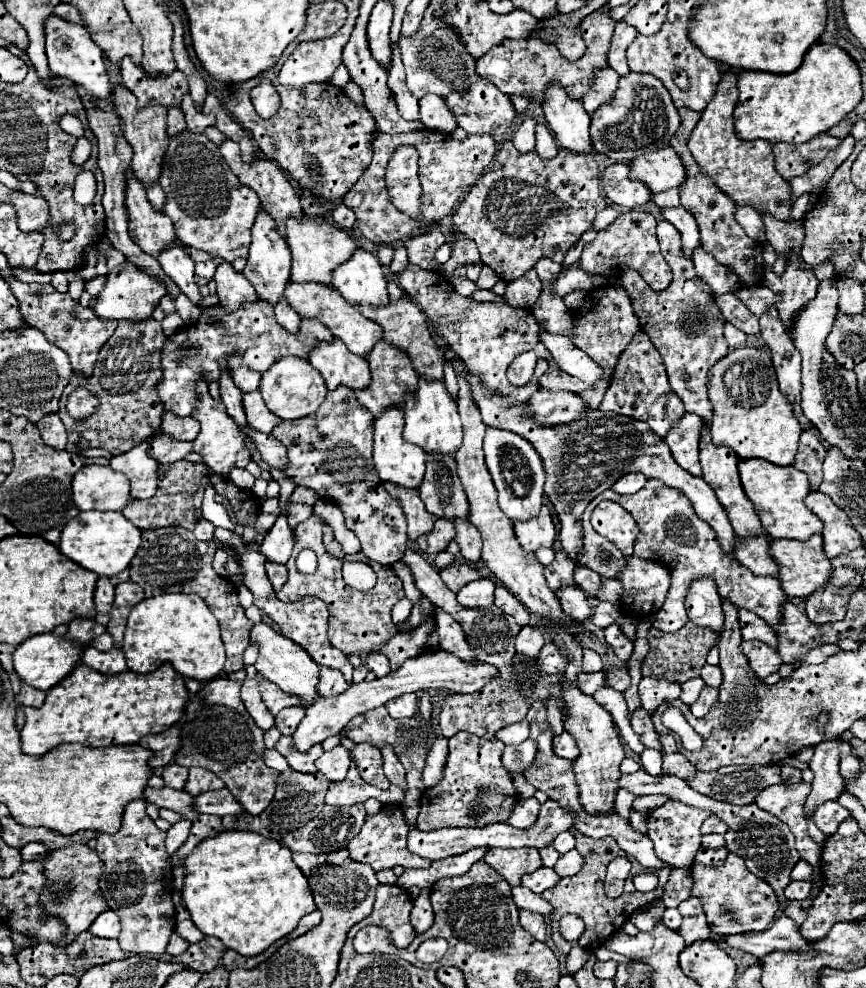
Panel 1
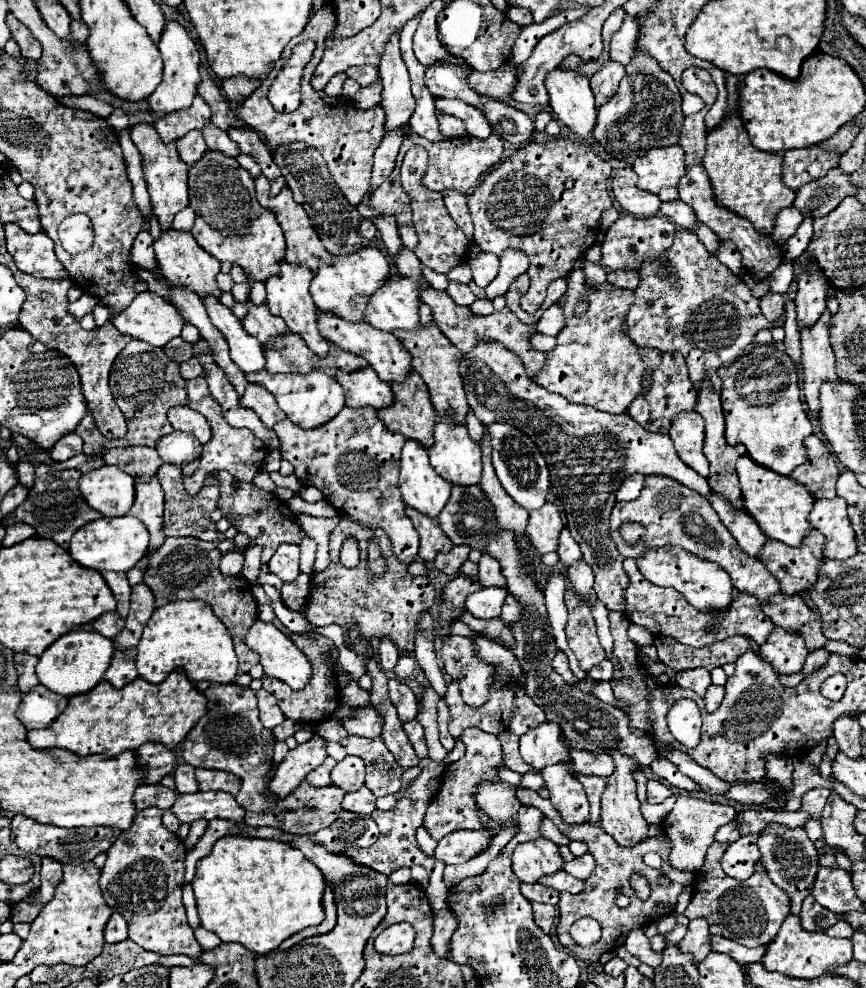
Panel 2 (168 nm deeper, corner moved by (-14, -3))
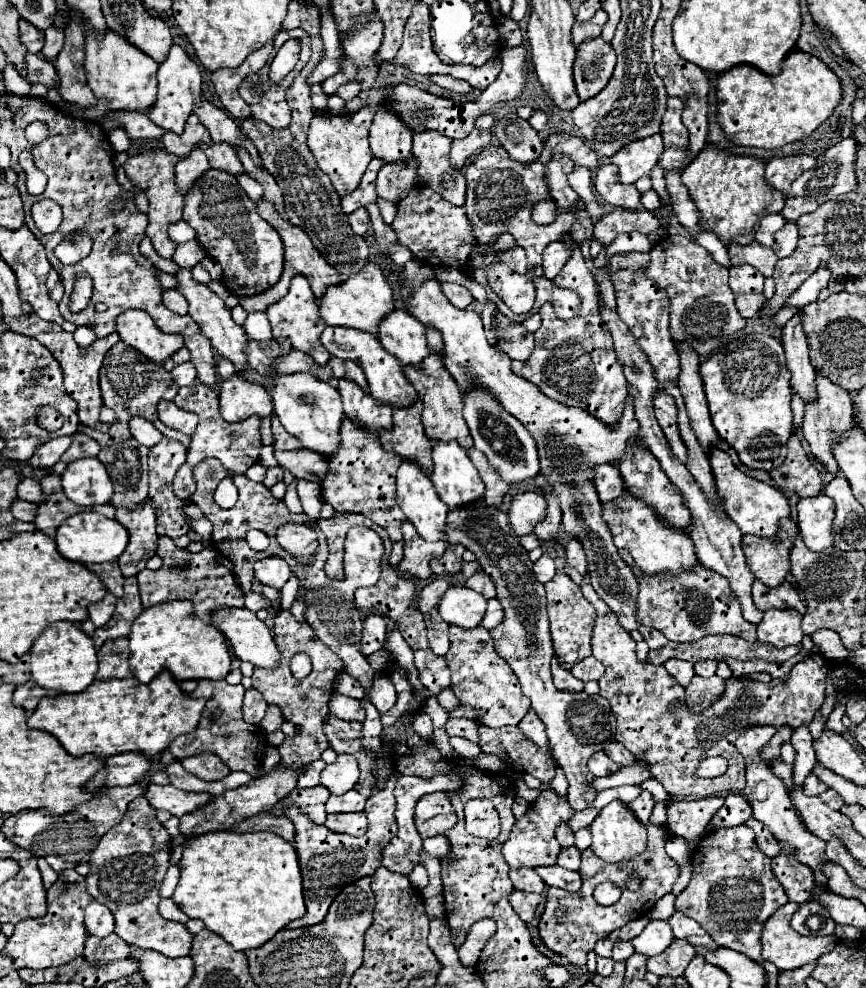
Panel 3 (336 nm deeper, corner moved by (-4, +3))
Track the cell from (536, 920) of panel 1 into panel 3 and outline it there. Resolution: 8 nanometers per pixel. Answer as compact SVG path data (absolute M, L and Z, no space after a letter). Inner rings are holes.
M513 891L509 895L509 901L515 909L515 913L525 921L531 923L537 917L539 905L541 905L541 895L537 893L523 893L523 891Z

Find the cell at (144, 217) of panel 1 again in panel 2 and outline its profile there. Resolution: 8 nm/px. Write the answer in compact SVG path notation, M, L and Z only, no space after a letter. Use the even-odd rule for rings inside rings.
M169 229L165 233L161 233L161 239L155 241L155 255L157 255L157 265L159 265L159 273L175 287L191 287L191 291L195 291L201 299L205 295L213 295L215 299L221 299L221 289L215 283L215 277L219 273L219 261L213 255L207 255L207 251L203 251L191 233L183 233L183 231L175 231Z

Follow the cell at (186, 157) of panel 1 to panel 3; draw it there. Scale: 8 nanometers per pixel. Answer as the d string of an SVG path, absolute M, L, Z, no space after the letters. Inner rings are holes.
M223 169L205 171L185 195L183 219L195 229L197 241L207 255L221 263L223 285L233 295L257 295L275 285L281 277L283 249L277 231L257 217L253 201L239 187L233 173Z

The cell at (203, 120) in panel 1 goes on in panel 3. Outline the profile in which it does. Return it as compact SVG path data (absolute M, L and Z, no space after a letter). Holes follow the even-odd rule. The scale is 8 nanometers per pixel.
M203 143L201 147L209 159L209 165L215 167L215 169L225 169L233 175L239 175L243 173L243 165L235 153L235 149L231 145L225 145L225 143Z

